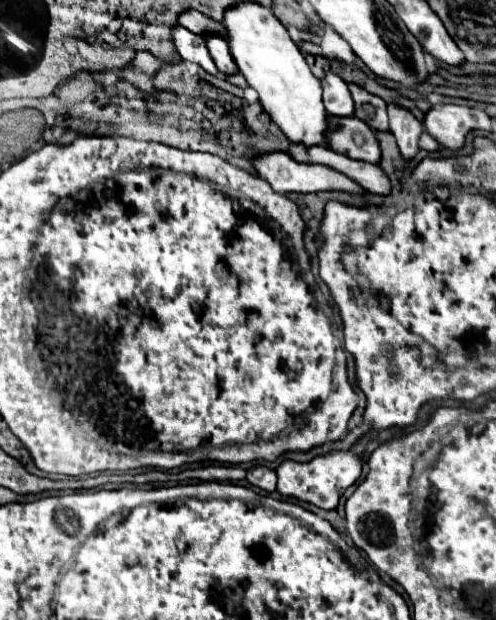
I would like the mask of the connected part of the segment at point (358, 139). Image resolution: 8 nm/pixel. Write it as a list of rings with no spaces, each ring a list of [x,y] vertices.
[[[326,115],[328,129],[326,141],[338,153],[348,155],[350,159],[360,159],[368,163],[380,161],[380,147],[372,129],[358,117],[332,117]]]

